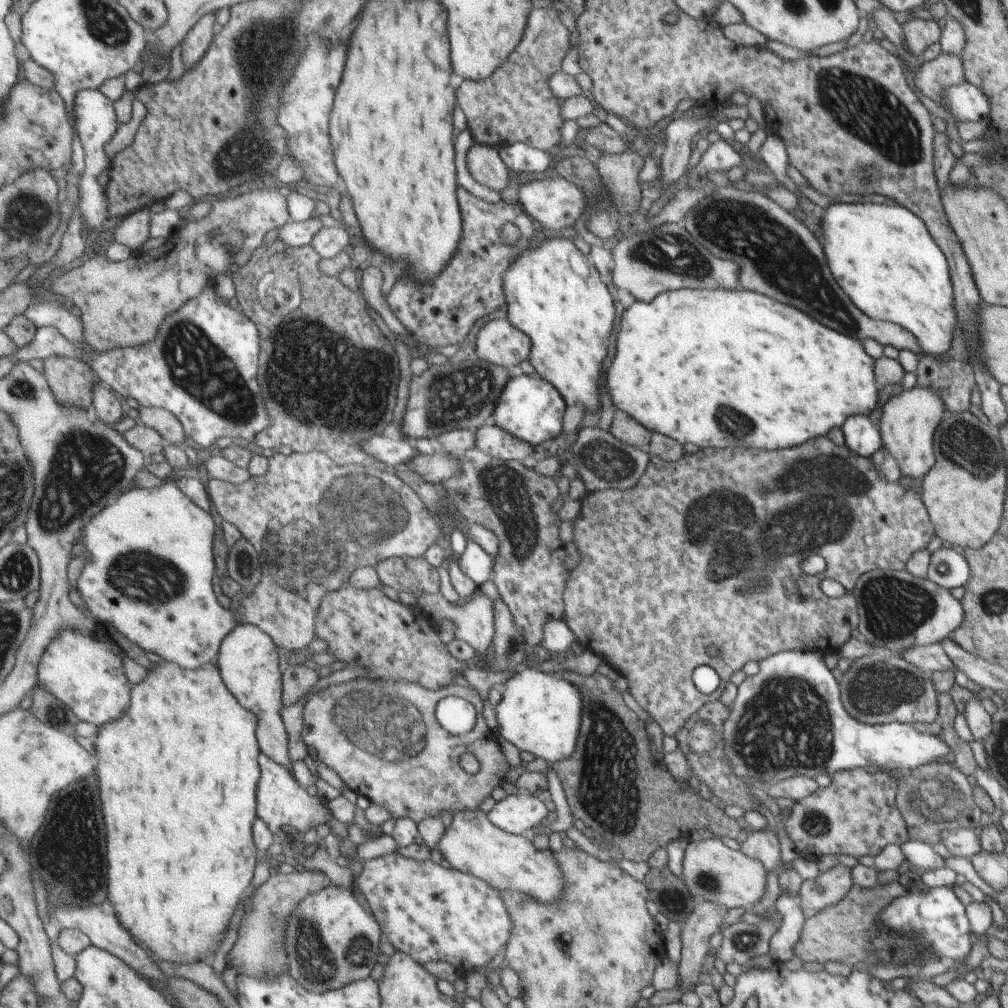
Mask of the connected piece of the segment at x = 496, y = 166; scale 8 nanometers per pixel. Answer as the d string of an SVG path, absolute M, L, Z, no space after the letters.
M473 143L465 155L466 169L472 182L487 186L496 193L509 186L509 173L497 149Z

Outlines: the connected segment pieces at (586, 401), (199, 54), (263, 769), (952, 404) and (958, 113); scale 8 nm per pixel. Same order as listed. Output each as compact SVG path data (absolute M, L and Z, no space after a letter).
M544 240L536 250L528 249L513 261L504 272L505 316L509 324L529 335L532 348L529 362L535 374L556 388L567 409L580 405L583 411L595 412L599 408L599 376L601 362L607 356L605 340L615 320L613 300L607 288L601 284L597 269L571 242L567 240Z
M215 13L206 14L201 20L188 32L185 40L181 44L181 56L185 66L185 72L194 69L197 63L200 63L208 50L212 46L214 36L218 28L215 23Z
M263 751L260 752L260 782L257 798L258 818L262 818L278 837L281 836L281 828L285 826L291 826L305 834L309 828L315 829L317 824L326 824L331 817L326 802L320 801L315 795L311 796L306 787L300 785L288 769L277 764Z
M923 355L918 357L914 388L933 386L944 392L943 400L948 411L953 414L965 414L971 400L974 387L972 369L959 359L934 362L933 358Z
M967 81L959 86L953 86L940 95L944 98L944 105L959 121L975 122L989 116L990 104L983 91Z

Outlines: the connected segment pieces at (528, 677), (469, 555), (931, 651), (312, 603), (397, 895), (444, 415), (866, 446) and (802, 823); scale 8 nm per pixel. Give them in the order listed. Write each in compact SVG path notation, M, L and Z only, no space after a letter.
M522 666L519 672L505 682L501 699L494 706L495 718L497 734L500 734L503 740L513 744L517 750L533 754L542 764L557 819L553 824L531 829L534 834L542 833L548 836L552 832L560 833L573 827L572 814L553 765L567 758L575 750L576 740L579 738L580 720L583 718L584 700L580 689L565 677L537 672L529 667Z
M466 541L463 552L458 558L458 567L477 586L482 582L491 579L494 559L485 553L484 549L476 542Z
M937 643L925 646L911 645L895 655L923 672L955 671L948 656Z
M311 451L310 453L295 453L290 455L275 452L269 458L269 472L267 475L252 476L251 479L245 482L227 482L217 479L210 479L207 484L207 492L212 500L215 502L218 514L227 522L233 523L241 529L243 536L249 539L256 549L259 549L260 559L262 562L262 581L256 586L254 590L250 590L251 594L245 597L238 610L238 621L240 624L251 623L260 626L265 632L268 632L273 640L276 640L277 646L280 648L280 660L284 667L291 665L287 662L287 655L293 650L301 650L305 646L309 646L309 642L315 638L317 614L319 612L320 604L323 603L323 598L333 591L339 591L350 584L352 574L357 570L357 567L364 567L365 565L373 567L374 564L380 563L381 560L389 557L421 557L424 552L429 550L432 544L437 544L437 540L441 540L441 536L445 537L448 531L442 520L438 519L437 515L429 512L425 508L424 502L413 492L405 481L402 481L395 473L395 469L373 468L370 470L358 468L348 469L342 464L337 464L327 453L320 451Z
M398 853L381 854L375 858L366 860L362 864L359 876L356 877L357 890L363 894L367 904L373 914L377 917L380 923L381 932L385 933L383 940L390 943L395 951L404 952L417 962L425 963L430 960L447 961L452 966L461 966L463 964L463 972L467 970L477 970L481 968L499 952L505 950L508 938L512 935L512 918L508 915L508 910L505 908L504 900L501 898L500 892L487 884L485 881L479 880L477 877L471 876L469 873L462 873L457 869L447 866L445 863L435 863L430 859L418 861L411 858L406 858Z
M478 358L471 362L452 360L443 365L429 365L418 377L411 374L400 422L402 439L411 440L414 444L419 438L437 438L445 431L470 429L475 432L482 424L494 424L490 417L494 404L512 373Z
M865 415L850 416L844 420L840 429L845 446L860 457L869 459L873 452L882 446L882 442L879 442L880 432L877 432L877 428L869 422L869 418L865 418Z
M859 768L837 771L829 775L829 785L817 790L810 796L798 800L791 809L790 816L784 820L784 830L793 842L795 852L807 859L816 860L825 854L849 854L853 858L861 856L877 856L887 845L902 845L908 840L902 816L895 808L895 782L885 774L885 778L877 774L867 774Z

